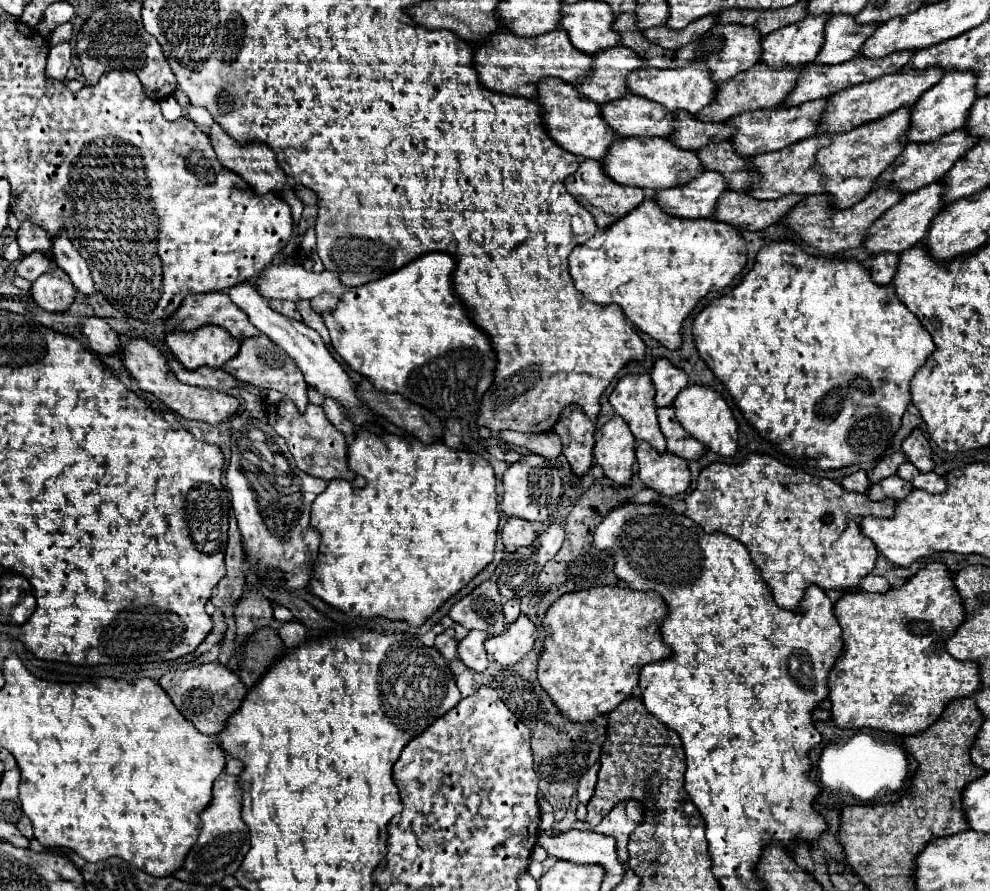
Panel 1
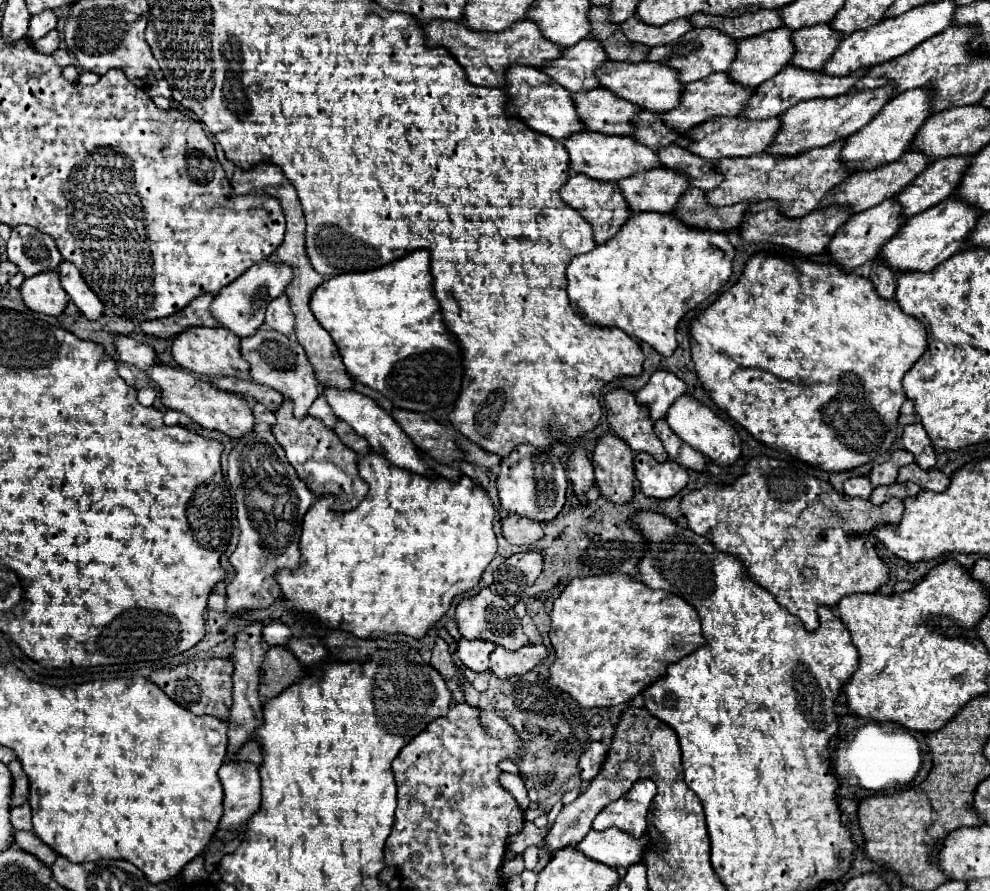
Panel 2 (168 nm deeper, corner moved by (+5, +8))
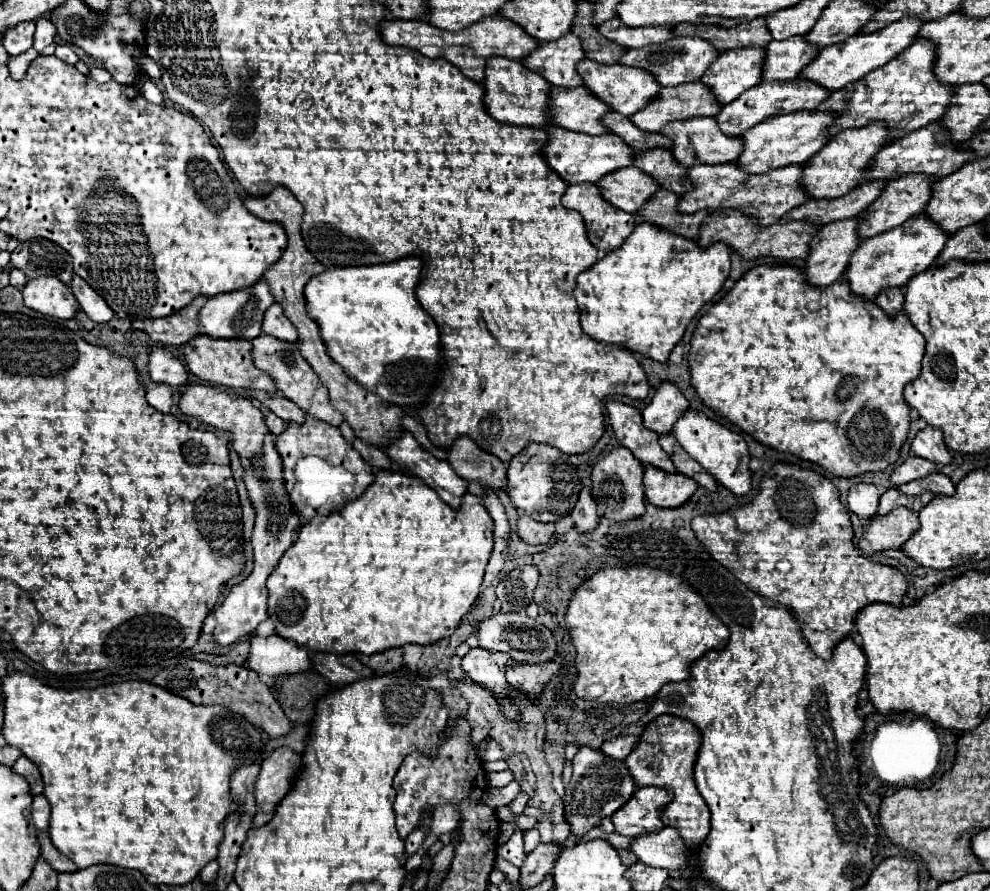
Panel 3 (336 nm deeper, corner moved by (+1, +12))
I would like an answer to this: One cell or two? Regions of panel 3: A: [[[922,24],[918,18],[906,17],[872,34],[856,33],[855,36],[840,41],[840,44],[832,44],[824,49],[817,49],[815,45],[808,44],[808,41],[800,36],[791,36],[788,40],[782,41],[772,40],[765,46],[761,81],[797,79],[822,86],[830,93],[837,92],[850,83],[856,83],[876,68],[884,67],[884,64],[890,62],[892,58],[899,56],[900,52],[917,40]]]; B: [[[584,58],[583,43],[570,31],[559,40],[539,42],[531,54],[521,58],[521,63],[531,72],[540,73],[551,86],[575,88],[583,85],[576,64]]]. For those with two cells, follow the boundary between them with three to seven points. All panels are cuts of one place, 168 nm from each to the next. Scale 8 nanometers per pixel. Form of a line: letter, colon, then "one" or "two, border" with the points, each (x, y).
A: two, border (819, 49), (817, 54), (797, 74), (797, 78)
B: one

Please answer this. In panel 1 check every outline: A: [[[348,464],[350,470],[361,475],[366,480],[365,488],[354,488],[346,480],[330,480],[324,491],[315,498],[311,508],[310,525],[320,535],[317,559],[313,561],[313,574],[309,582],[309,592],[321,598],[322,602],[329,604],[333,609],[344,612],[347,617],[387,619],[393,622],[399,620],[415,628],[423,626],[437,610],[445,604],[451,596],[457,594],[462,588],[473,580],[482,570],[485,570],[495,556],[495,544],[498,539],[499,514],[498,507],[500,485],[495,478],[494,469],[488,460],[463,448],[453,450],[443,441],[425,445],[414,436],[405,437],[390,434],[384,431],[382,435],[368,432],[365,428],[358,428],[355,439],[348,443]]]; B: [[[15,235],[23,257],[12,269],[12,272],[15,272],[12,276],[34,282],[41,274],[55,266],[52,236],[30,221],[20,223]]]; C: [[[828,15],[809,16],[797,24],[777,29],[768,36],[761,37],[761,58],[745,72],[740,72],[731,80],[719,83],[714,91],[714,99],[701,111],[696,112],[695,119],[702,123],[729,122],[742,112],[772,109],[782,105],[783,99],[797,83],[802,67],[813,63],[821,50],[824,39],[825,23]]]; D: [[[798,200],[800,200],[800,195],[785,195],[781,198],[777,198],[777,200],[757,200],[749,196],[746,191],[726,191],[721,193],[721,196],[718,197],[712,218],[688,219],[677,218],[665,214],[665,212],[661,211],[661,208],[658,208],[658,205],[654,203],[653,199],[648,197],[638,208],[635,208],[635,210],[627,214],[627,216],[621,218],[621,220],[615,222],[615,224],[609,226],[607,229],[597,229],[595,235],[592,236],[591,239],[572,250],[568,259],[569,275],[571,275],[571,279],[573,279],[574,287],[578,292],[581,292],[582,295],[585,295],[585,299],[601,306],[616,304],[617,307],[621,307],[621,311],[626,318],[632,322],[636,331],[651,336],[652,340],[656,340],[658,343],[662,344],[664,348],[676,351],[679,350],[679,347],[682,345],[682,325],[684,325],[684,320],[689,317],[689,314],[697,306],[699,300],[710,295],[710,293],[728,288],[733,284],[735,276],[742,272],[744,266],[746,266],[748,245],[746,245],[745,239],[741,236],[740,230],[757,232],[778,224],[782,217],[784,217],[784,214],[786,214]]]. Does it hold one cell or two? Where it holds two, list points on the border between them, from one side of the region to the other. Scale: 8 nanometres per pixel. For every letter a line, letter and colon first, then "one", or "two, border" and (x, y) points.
A: one
B: two, border (23, 255), (33, 251), (40, 251), (53, 261)
C: two, border (759, 63), (761, 62), (776, 69), (782, 67), (801, 67)
D: two, border (711, 218), (728, 223), (739, 230)

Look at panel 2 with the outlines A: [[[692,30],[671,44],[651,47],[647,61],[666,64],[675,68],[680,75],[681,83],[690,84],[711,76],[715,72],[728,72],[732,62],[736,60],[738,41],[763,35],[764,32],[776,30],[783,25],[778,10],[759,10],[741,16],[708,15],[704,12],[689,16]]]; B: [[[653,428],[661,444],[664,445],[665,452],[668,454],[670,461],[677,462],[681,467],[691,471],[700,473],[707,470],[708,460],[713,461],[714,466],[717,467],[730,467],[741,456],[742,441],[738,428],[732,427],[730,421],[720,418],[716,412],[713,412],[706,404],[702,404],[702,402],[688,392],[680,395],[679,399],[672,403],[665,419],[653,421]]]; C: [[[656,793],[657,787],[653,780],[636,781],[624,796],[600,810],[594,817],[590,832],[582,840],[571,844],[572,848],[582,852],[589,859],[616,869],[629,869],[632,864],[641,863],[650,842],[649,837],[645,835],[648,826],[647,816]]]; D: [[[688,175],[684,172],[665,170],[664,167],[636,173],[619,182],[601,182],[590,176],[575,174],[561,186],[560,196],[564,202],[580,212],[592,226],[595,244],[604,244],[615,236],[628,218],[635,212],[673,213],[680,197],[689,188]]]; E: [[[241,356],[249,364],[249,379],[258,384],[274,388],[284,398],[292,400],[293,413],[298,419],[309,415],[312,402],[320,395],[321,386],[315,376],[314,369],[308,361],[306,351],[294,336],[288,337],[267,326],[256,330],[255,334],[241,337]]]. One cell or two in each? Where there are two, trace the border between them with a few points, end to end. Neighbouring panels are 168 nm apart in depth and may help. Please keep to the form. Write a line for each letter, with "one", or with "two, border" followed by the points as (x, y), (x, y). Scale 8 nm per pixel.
A: two, border (693, 27), (715, 27), (731, 38), (739, 40)
B: two, border (665, 419), (667, 425), (684, 442), (694, 447), (708, 459)
C: two, border (591, 829), (601, 830), (614, 826), (633, 836), (644, 835)
D: two, border (619, 182), (620, 193), (633, 212)
E: one

